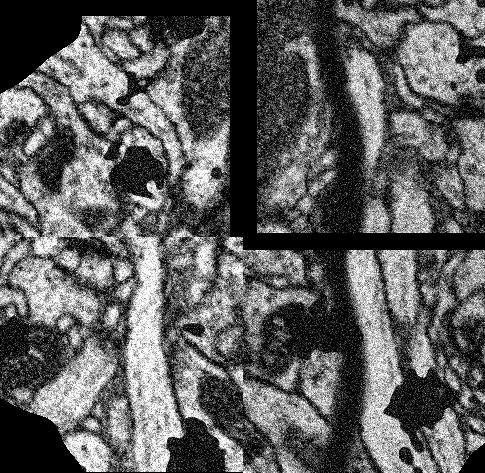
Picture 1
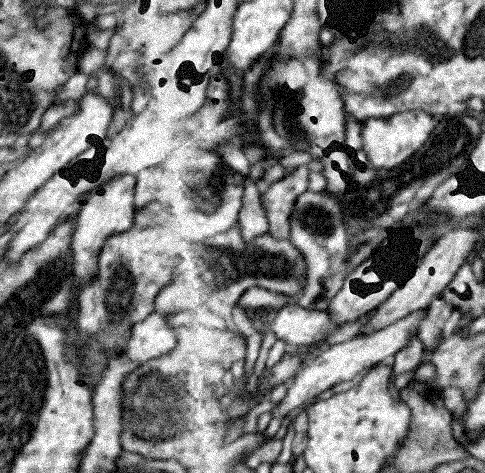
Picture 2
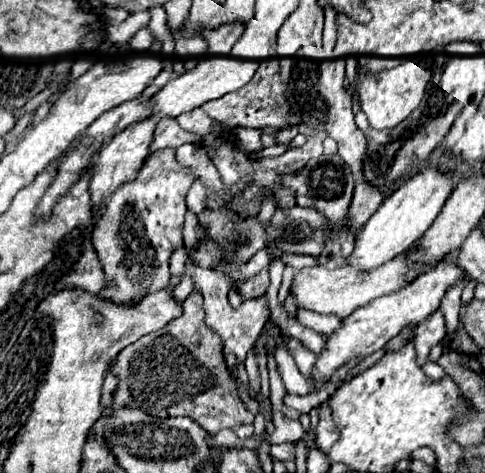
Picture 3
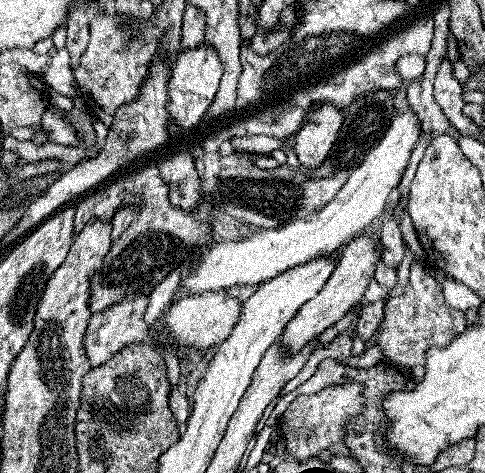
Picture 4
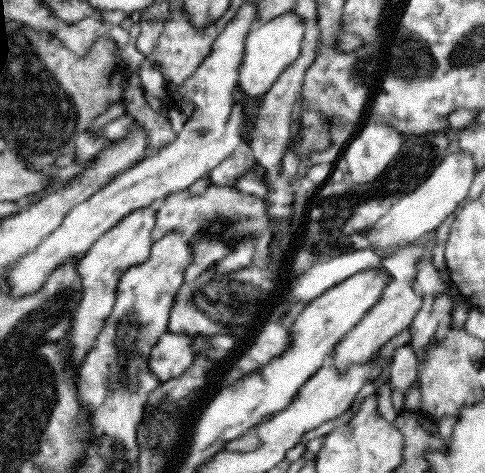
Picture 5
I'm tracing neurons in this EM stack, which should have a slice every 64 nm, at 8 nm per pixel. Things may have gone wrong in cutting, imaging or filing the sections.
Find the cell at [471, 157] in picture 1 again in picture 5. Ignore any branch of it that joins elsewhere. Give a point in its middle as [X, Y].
[450, 375]

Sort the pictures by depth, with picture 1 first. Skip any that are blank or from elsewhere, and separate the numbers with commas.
1, 4, 5, 2, 3

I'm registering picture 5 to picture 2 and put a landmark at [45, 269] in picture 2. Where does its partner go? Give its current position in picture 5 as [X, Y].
[60, 292]

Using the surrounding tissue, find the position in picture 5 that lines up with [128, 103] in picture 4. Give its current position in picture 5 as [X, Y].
[190, 80]

